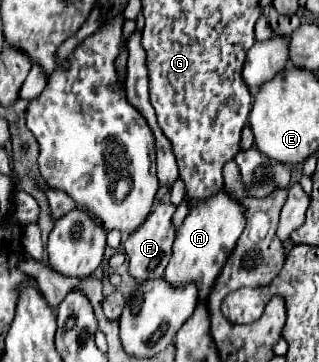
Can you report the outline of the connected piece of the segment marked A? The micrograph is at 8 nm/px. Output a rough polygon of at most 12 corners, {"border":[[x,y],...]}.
{"border":[[226,190],[192,204],[164,280],[206,298],[246,226]]}

